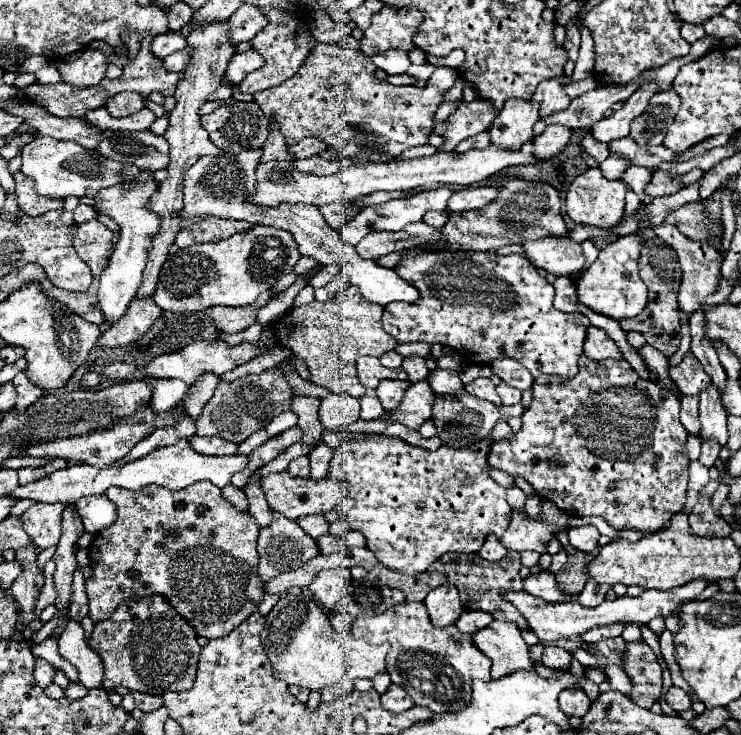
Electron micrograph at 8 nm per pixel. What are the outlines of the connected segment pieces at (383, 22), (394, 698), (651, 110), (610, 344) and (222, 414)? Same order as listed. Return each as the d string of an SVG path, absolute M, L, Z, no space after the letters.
M386 5L382 11L378 11L378 13L372 17L372 25L370 25L370 29L364 31L364 37L366 37L366 39L360 41L360 49L362 49L366 55L384 53L384 51L388 51L388 49L402 49L402 51L410 53L410 51L414 49L414 41L412 41L412 39L414 39L414 35L418 33L420 21L422 21L422 13L420 13L418 9L414 9L414 7L396 11L396 9L390 9L390 7Z
M394 683L386 689L386 693L380 695L380 701L388 711L394 711L394 713L402 713L414 705L408 693L400 685L394 685Z
M674 89L656 93L650 99L646 113L632 121L630 137L634 141L640 141L640 145L660 145L662 139L666 137L668 125L672 125L680 109L680 103L682 101Z
M590 327L590 333L586 337L586 349L584 355L592 361L606 361L606 359L622 359L620 349L616 343L598 327Z
M268 369L260 375L246 375L232 383L220 383L212 399L204 405L202 415L196 419L196 435L216 435L232 443L242 443L252 433L264 429L278 413L288 411L292 403L292 391L284 373Z

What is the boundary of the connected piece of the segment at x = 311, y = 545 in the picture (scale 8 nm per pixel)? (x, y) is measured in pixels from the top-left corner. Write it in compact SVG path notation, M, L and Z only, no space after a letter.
M274 513L274 521L266 529L262 529L258 535L258 555L260 555L258 577L260 577L262 585L266 585L278 573L284 573L286 569L296 569L298 565L304 565L308 559L316 557L318 545L312 537L308 537L302 531L302 527L296 521L282 517L280 513Z

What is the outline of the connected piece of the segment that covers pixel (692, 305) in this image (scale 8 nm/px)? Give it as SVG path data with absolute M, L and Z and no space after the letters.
M658 225L658 227L654 227L654 231L656 231L656 235L662 241L668 241L668 245L676 251L676 255L680 259L680 265L682 265L682 285L680 285L680 291L678 291L678 307L680 307L680 313L690 321L690 317L696 313L696 309L702 307L706 297L714 295L720 289L720 281L722 281L720 269L722 269L724 257L722 257L720 251L710 249L708 245L702 247L702 243L684 237L678 229L674 229L670 225Z

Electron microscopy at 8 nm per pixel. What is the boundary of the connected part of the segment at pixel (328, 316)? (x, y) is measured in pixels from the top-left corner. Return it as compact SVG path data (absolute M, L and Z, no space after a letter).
M350 287L326 303L312 301L308 305L292 307L270 323L270 331L274 333L278 345L288 347L294 357L306 363L312 383L334 393L346 393L360 399L366 393L366 387L356 381L358 355L386 353L396 347L394 337L390 337L390 333L386 333L382 327L383 312L384 307L368 303L358 289Z

